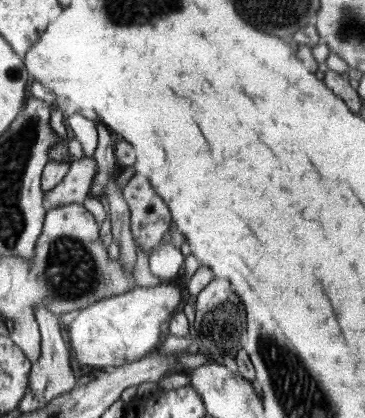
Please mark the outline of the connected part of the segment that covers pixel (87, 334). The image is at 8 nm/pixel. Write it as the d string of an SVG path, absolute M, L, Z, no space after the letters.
M158 284L154 287L136 286L128 292L99 300L90 306L80 309L80 313L68 325L68 340L70 340L70 354L76 356L78 364L87 372L89 370L111 369L124 363L131 363L142 359L146 353L153 352L160 340L160 326L170 322L170 318L187 300L187 294L174 284Z

